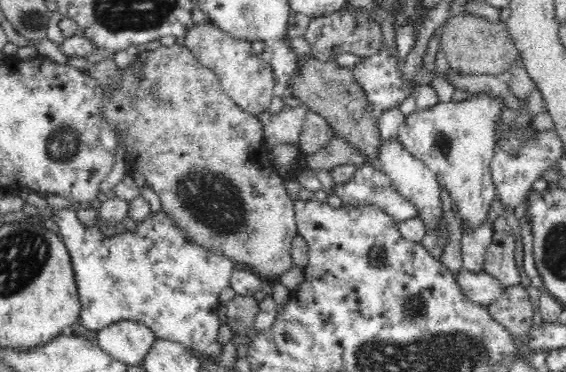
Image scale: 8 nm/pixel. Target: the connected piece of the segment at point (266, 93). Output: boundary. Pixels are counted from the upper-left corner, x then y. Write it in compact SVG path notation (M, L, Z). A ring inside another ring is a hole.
M206 22L205 24L194 24L185 35L185 46L195 55L196 60L210 69L218 80L222 83L224 92L247 113L259 116L263 112L267 112L272 99L274 97L273 89L275 85L275 76L271 64L265 63L260 54L255 54L250 48L250 42L244 39L232 36L222 31L218 26Z

